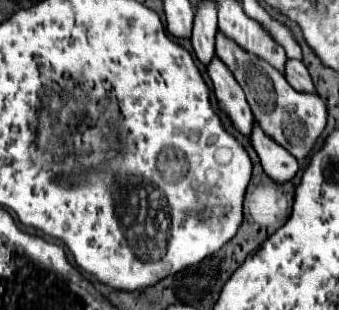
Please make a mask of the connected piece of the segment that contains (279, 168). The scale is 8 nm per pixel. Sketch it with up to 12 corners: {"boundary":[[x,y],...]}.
{"boundary":[[253,126],[251,142],[265,174],[285,184],[297,160]]}

